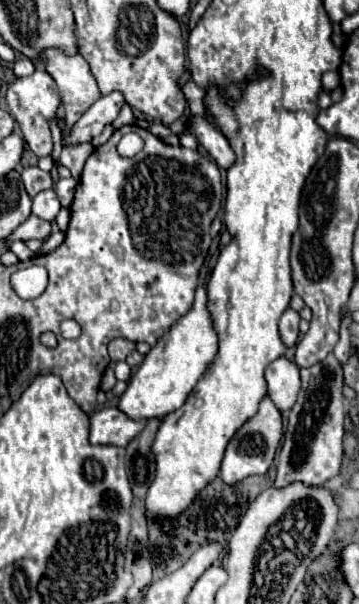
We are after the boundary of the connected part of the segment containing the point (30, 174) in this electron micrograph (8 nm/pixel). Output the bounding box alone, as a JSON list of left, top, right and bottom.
[23,165,53,197]

